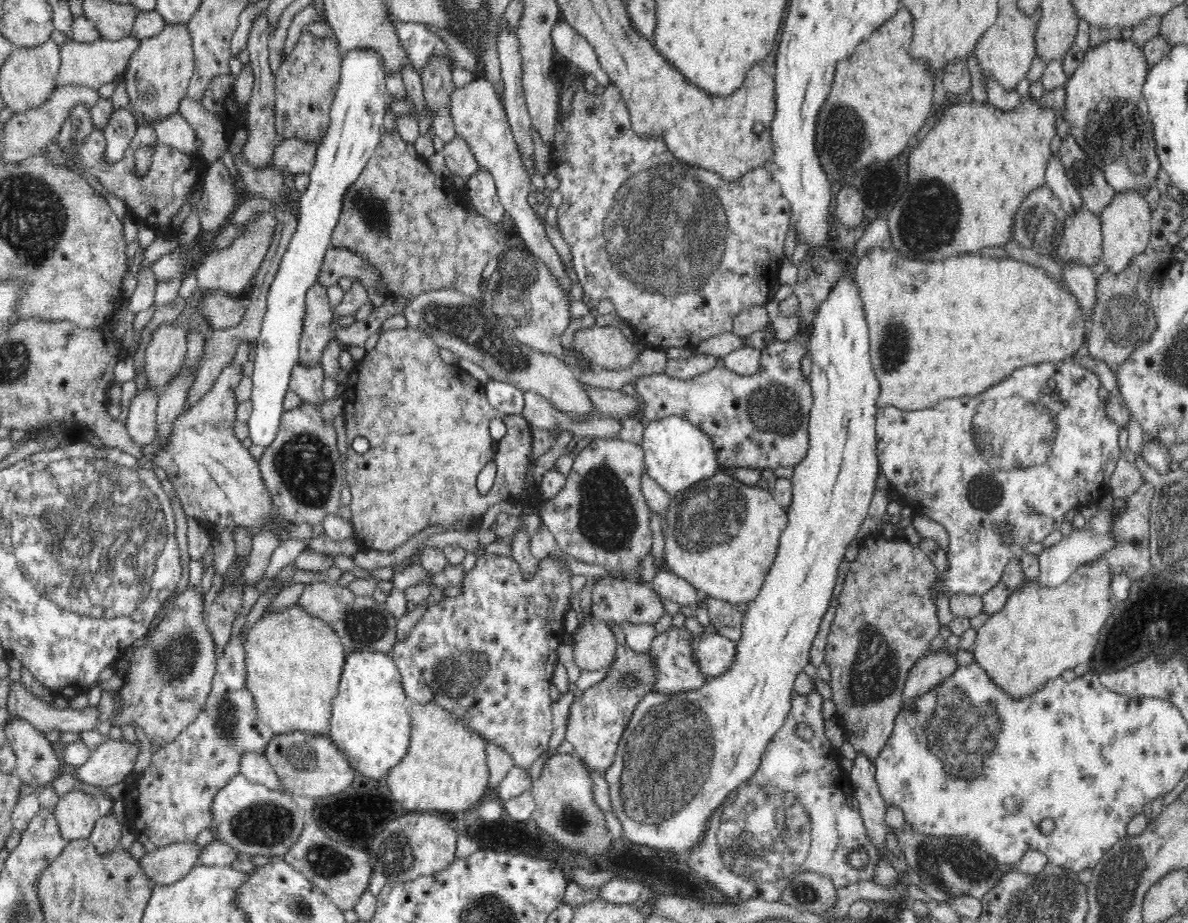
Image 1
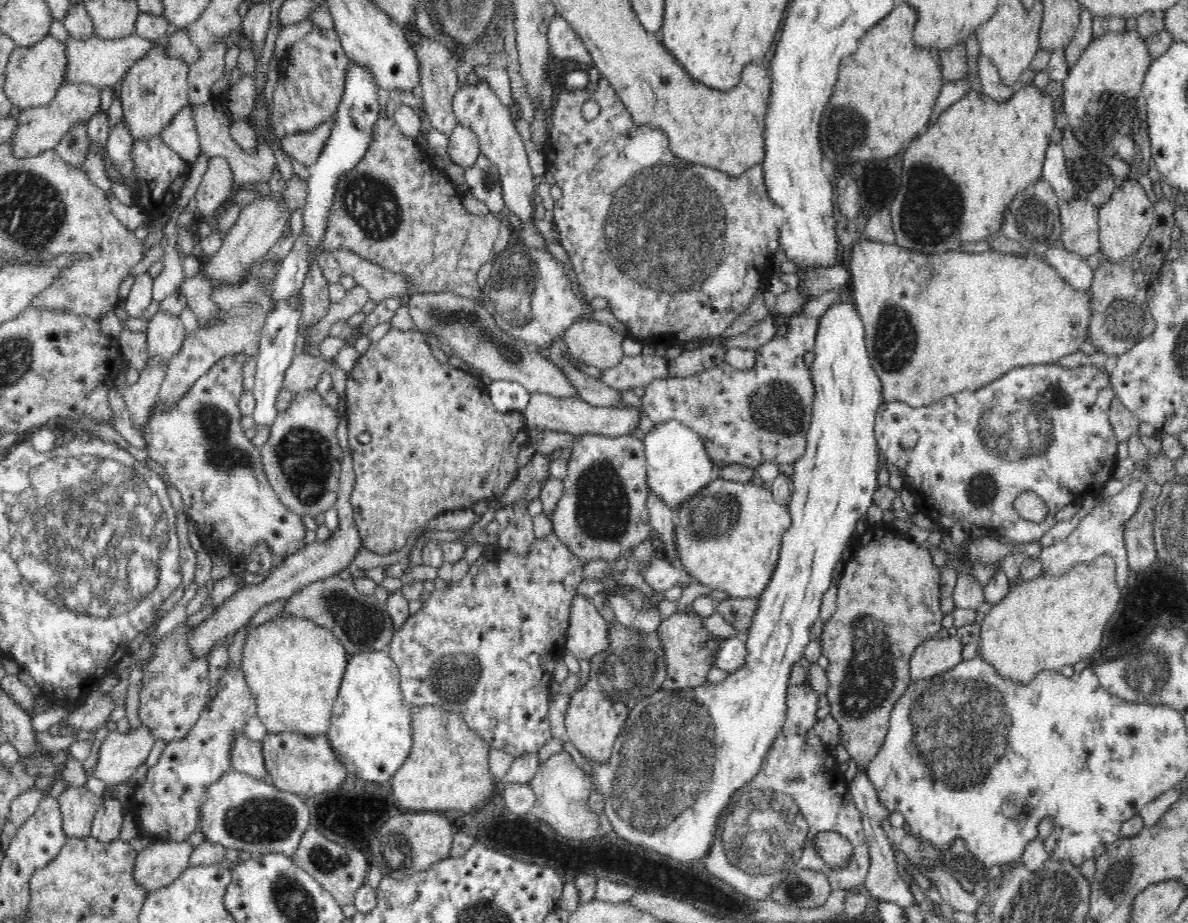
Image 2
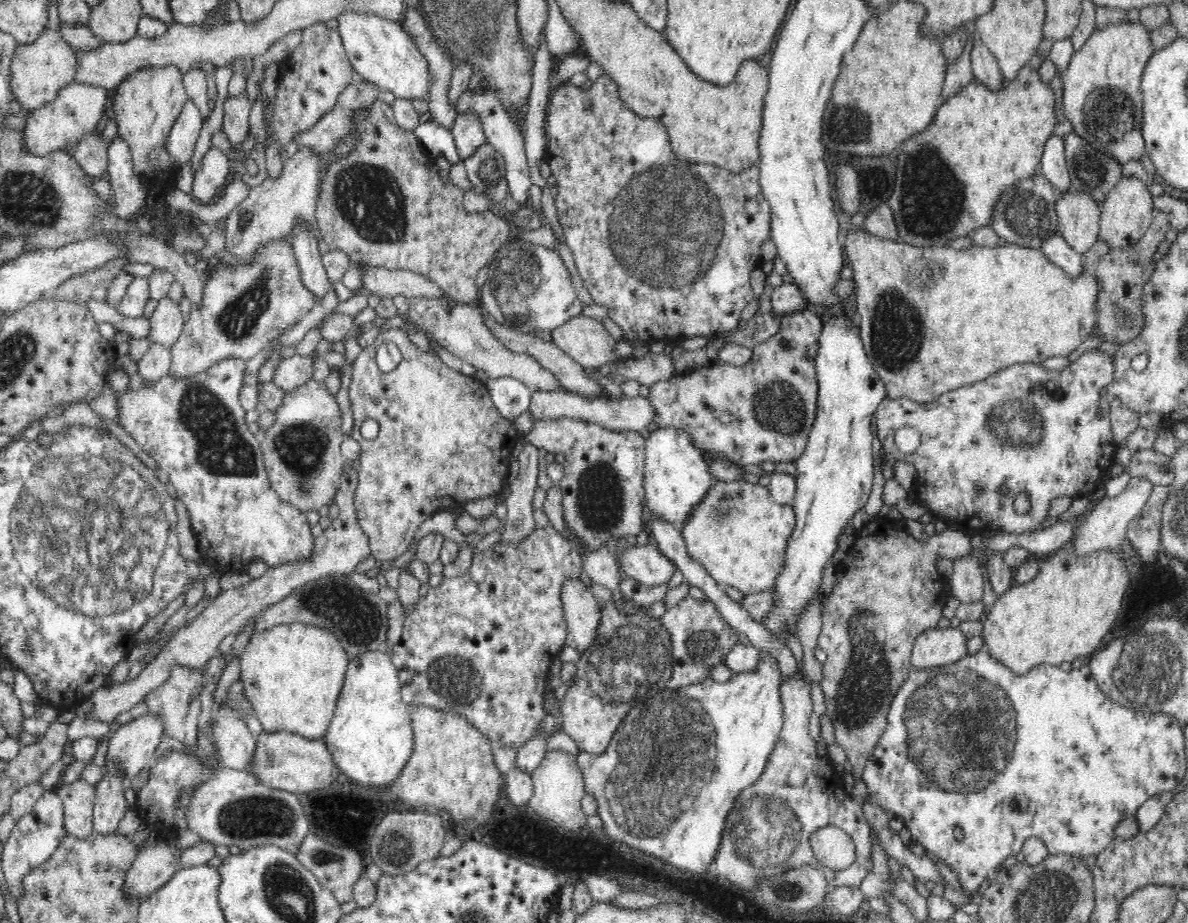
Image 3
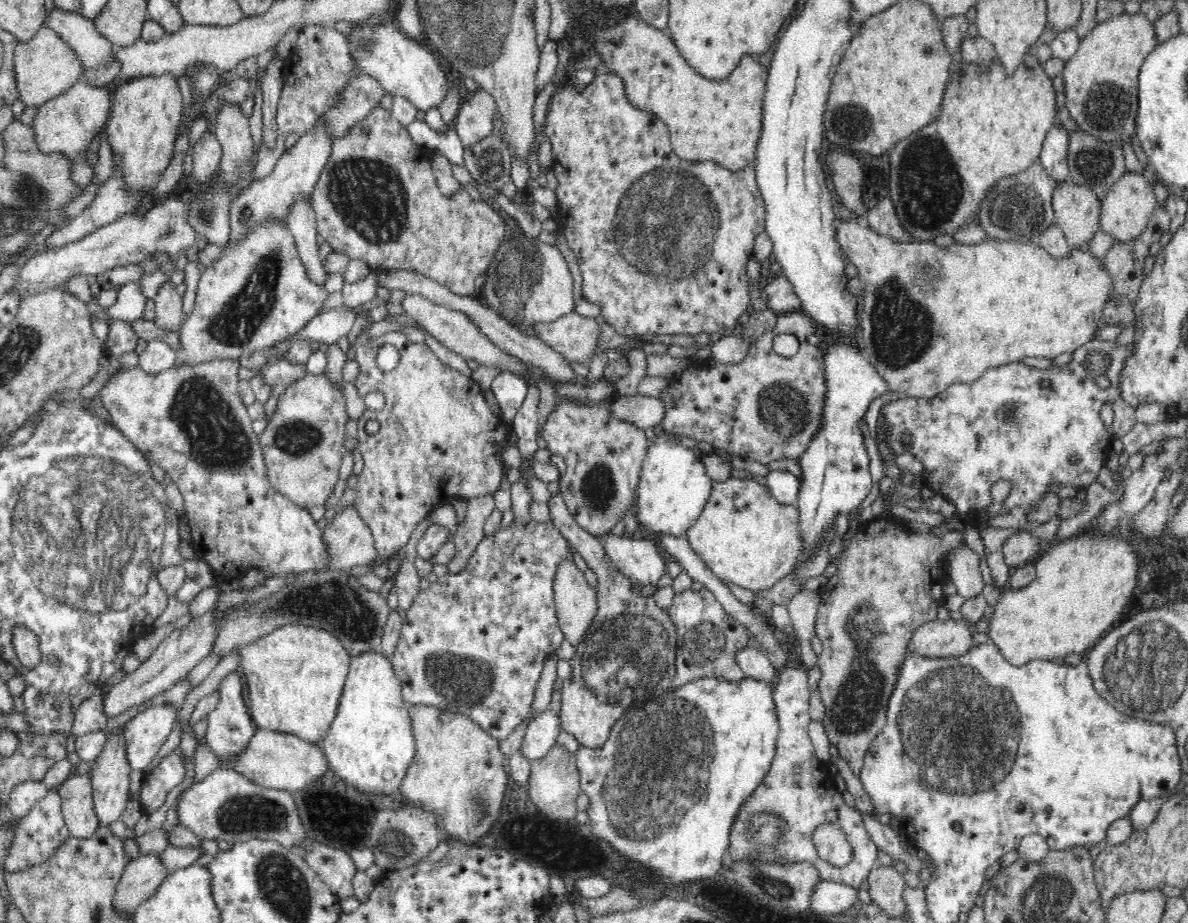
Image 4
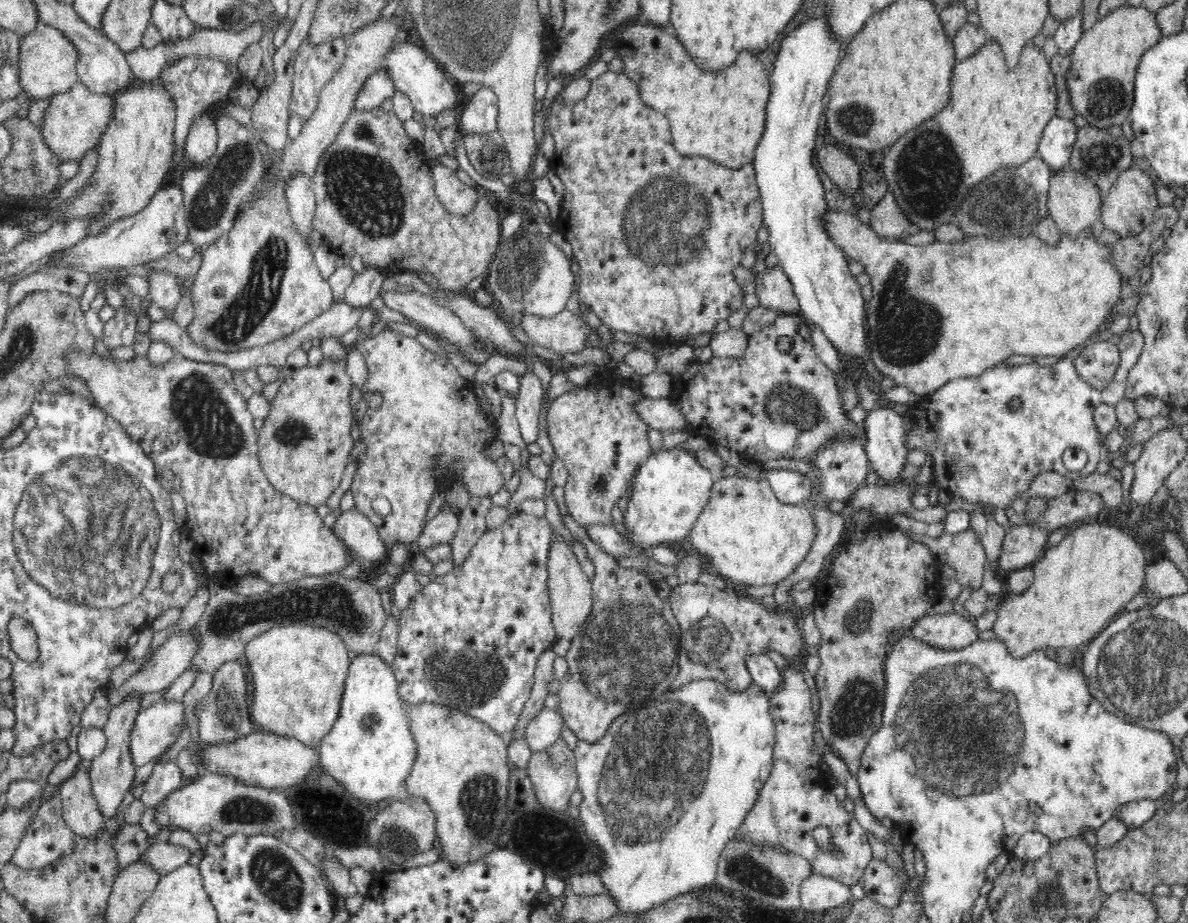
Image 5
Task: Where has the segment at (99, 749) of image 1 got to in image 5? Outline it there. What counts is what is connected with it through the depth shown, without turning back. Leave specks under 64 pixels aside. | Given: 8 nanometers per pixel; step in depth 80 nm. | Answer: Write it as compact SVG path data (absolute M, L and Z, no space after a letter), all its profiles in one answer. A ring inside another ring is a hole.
M163 701L141 709L132 727L130 750L135 766L144 766L154 758L160 756L167 748L172 748L180 736L188 732L188 712L184 712L184 705L179 701Z

